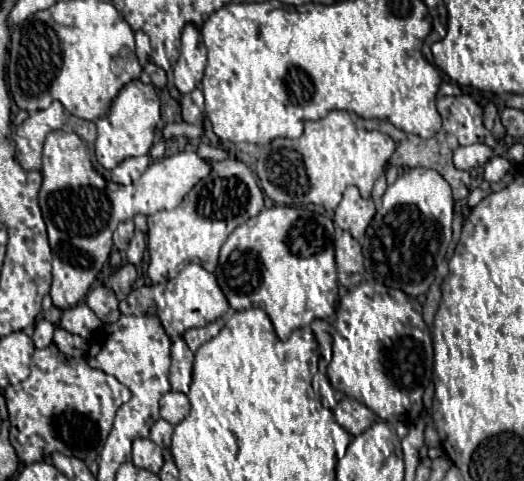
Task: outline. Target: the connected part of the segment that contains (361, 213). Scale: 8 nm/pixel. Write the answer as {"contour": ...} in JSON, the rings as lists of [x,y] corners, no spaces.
{"contour":[[[349,186],[349,188],[343,192],[343,200],[341,200],[341,204],[337,206],[337,210],[335,210],[333,222],[335,222],[339,228],[351,232],[351,236],[353,236],[355,240],[359,240],[359,238],[365,234],[365,230],[367,230],[373,214],[375,214],[375,204],[373,204],[373,200],[361,198],[359,190],[357,190],[355,186]]]}

